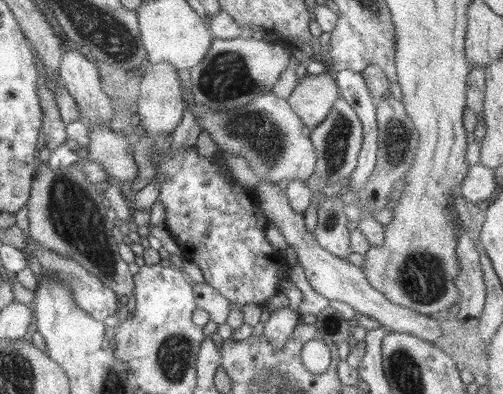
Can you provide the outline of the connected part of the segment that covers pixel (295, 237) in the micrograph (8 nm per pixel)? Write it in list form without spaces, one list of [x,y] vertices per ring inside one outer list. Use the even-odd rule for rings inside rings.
[[[260,181],[256,190],[259,208],[268,222],[274,223],[284,235],[288,248],[294,248],[298,255],[298,262],[304,269],[306,278],[310,286],[318,292],[320,296],[330,300],[340,300],[346,302],[355,310],[356,313],[377,320],[380,326],[392,332],[404,332],[417,336],[436,344],[442,331],[440,324],[434,316],[420,314],[408,307],[397,305],[390,302],[381,292],[378,292],[365,277],[364,271],[352,264],[349,260],[338,258],[331,252],[324,250],[304,226],[304,215],[292,211],[288,204],[285,189],[281,189],[276,183],[270,181]]]

